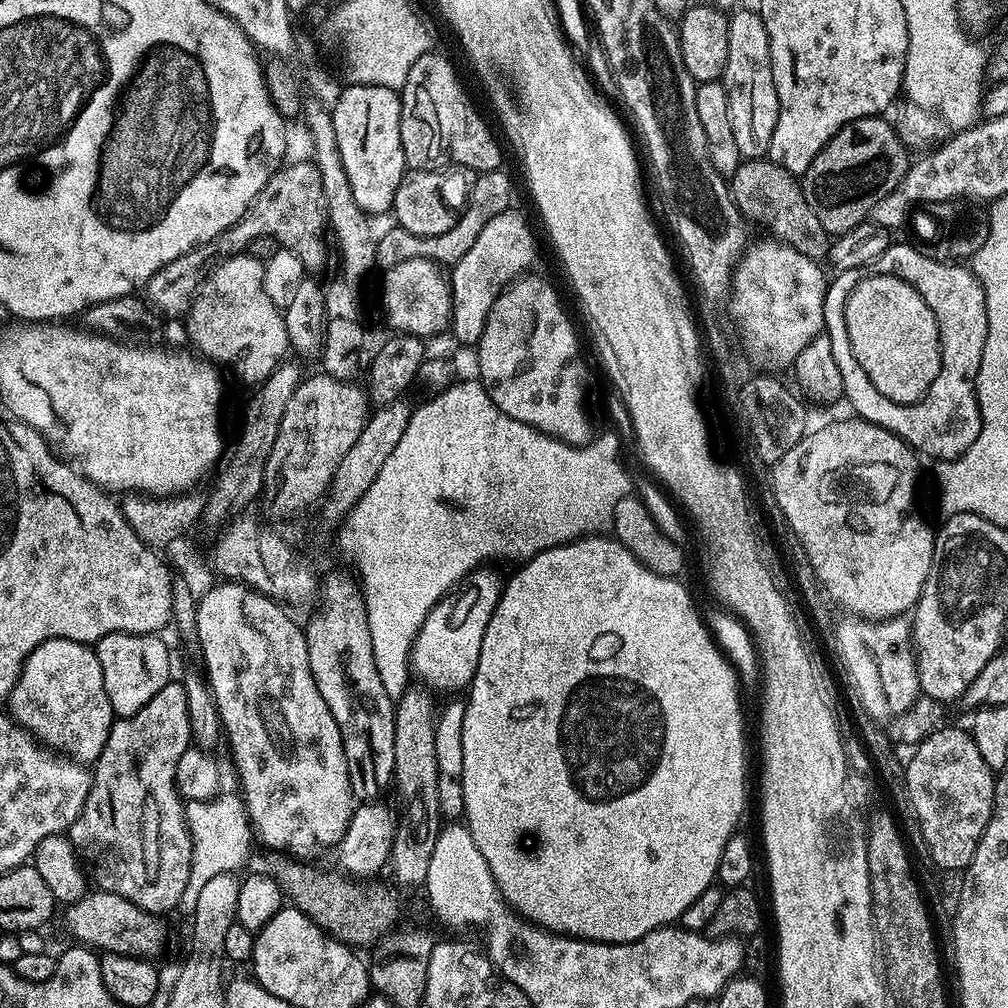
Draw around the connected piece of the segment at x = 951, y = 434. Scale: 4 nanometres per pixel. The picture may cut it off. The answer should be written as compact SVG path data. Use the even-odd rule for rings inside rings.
M889 243L888 249L877 260L872 261L870 268L873 273L904 279L916 288L933 311L940 335L941 368L927 392L915 404L899 404L888 397L880 396L851 352L844 317L847 298L861 280L861 269L836 272L824 295L824 332L830 338L830 347L834 349L834 363L842 373L844 400L856 411L853 413L859 419L890 430L916 449L921 457L933 456L933 461L936 462L956 460L964 456L970 446L974 446L980 433L980 403L976 397L976 379L988 333L986 298L982 286L971 267L963 263L945 262L943 259L935 260L934 257L919 252L912 244Z

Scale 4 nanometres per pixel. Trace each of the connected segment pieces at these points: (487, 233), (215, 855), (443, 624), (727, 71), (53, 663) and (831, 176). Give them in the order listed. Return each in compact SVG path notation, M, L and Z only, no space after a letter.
M516 210L498 214L498 218L490 218L490 222L486 222L482 234L478 234L474 242L474 247L450 268L452 290L450 335L452 334L458 343L469 346L480 343L486 330L488 312L494 306L494 302L509 284L523 277L531 269L528 267L531 266L535 256L536 240L532 237L527 222L516 213Z
M222 792L207 800L189 800L185 803L185 820L192 842L191 872L178 910L184 916L191 916L198 902L199 891L210 879L217 874L235 873L243 866L250 854L254 836L247 805L239 793Z
M481 566L469 572L459 591L445 595L422 622L420 633L412 642L410 668L425 689L456 692L471 685L478 666L478 654L482 650L482 634L486 634L486 626L498 606L502 591L502 576L500 580L499 574L488 568L491 567Z
M740 8L728 16L728 49L722 73L722 83L726 90L726 106L730 110L730 126L734 129L734 142L738 145L744 160L763 160L770 150L770 138L774 138L774 126L778 126L778 90L774 86L772 59L770 58L770 38L762 22L759 11Z
M47 640L24 659L7 707L12 719L28 729L44 748L85 766L95 765L114 723L95 651L73 640Z
M880 116L858 118L842 126L842 130L838 130L838 134L834 134L834 138L830 138L830 142L822 146L814 162L810 162L802 177L804 197L806 202L810 202L810 210L814 210L818 222L822 222L829 234L837 237L844 232L852 231L871 217L874 206L878 206L878 202L882 202L882 198L886 198L886 194L890 194L890 190L894 190L894 186L902 182L902 178L908 172L909 163L909 149L901 142L899 134L889 121L887 124Z

